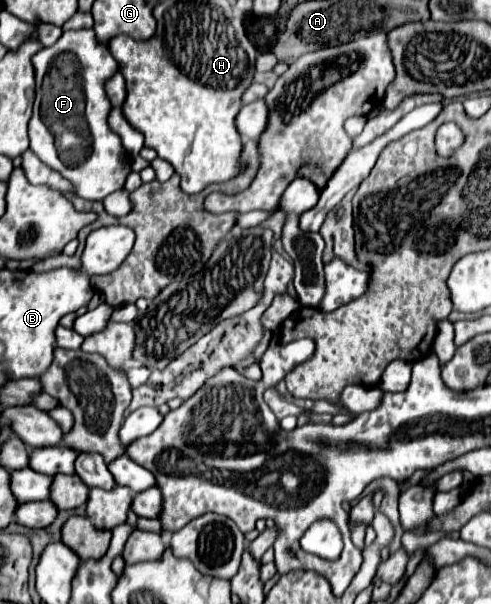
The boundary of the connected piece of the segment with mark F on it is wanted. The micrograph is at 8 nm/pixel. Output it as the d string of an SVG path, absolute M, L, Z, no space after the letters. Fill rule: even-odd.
M69 30L63 32L57 44L41 48L33 56L37 96L33 104L33 118L29 122L31 150L41 162L61 172L77 188L77 196L85 200L103 200L115 190L121 190L129 164L121 164L123 144L121 138L109 130L109 100L105 96L105 78L117 72L117 62L105 44L97 44L93 30ZM61 134L73 134L71 144L77 156L63 154Z

